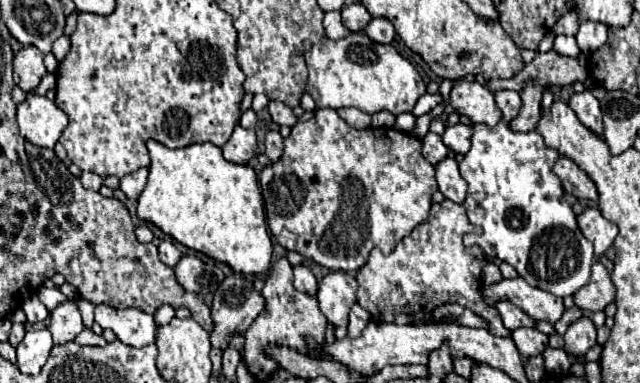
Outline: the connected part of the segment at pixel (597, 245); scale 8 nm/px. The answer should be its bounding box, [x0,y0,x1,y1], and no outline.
[578,208,618,258]

